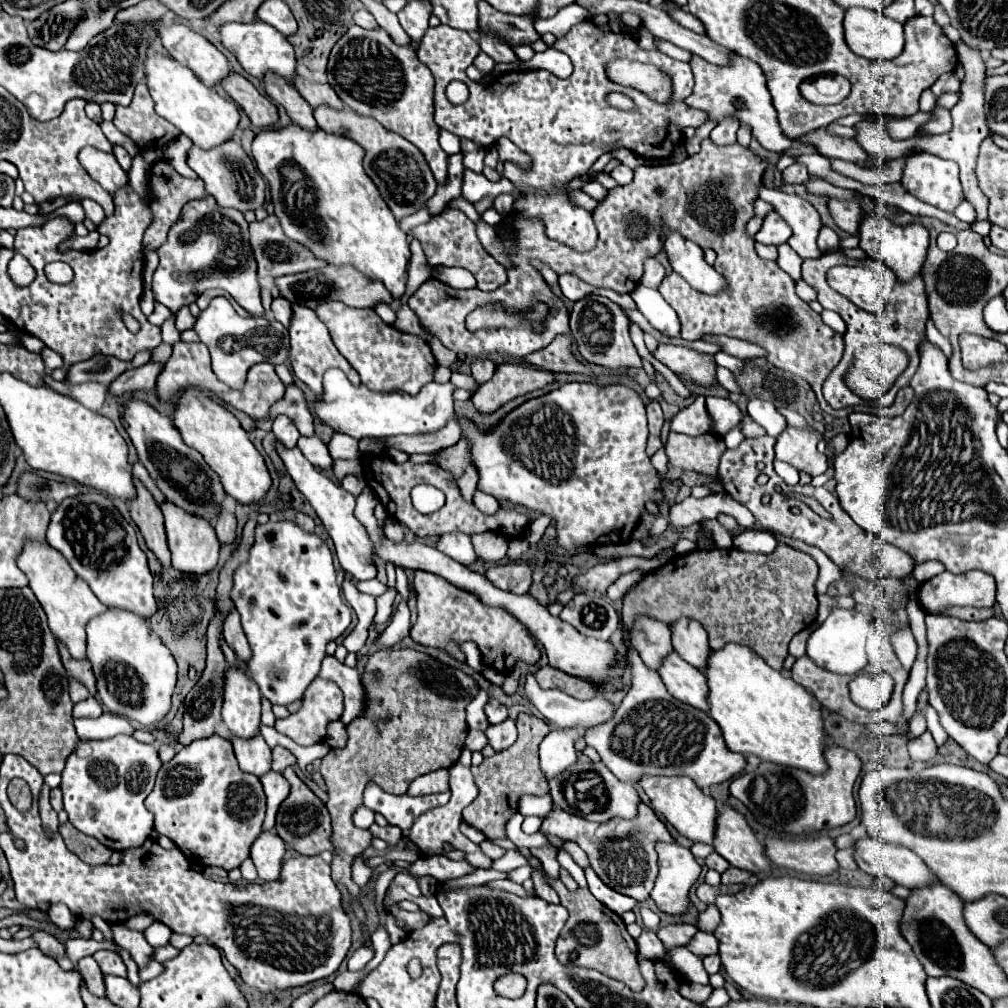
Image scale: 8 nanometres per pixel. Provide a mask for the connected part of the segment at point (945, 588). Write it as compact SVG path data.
M975 569L961 575L943 571L919 585L917 599L925 613L941 613L949 607L993 607L995 579Z

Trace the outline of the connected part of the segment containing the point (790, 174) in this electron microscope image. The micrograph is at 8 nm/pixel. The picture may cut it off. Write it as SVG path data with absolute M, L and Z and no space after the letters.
M793 163L791 167L787 167L783 171L783 183L787 183L787 185L799 185L799 183L805 183L807 179L809 179L809 173L807 173L805 165Z

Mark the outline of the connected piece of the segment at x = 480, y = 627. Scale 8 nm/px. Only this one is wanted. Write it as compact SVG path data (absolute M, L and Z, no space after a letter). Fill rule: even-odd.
M415 571L415 591L417 591L417 609L419 617L417 623L411 627L411 639L421 645L441 647L449 655L465 661L465 655L457 649L457 643L461 641L475 641L483 653L483 659L487 665L509 673L517 659L523 659L527 663L535 663L539 659L539 649L535 641L529 637L527 629L511 617L501 607L487 607L483 605L475 595L451 585L443 577L435 577L427 571Z

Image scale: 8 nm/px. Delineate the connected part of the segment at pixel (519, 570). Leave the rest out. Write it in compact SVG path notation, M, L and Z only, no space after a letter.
M511 563L511 565L499 565L489 567L485 577L499 589L511 591L511 593L527 593L531 585L531 573L533 569L523 563Z

